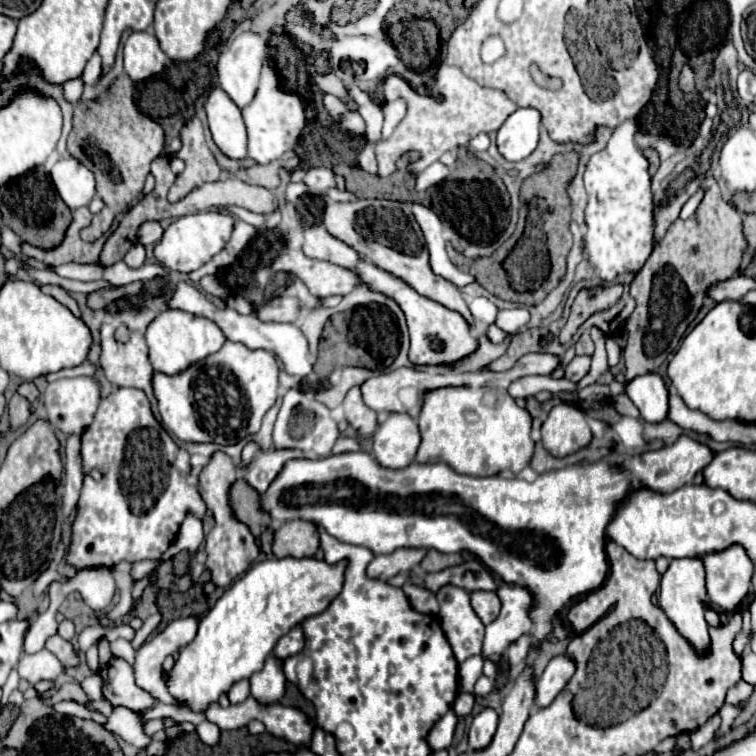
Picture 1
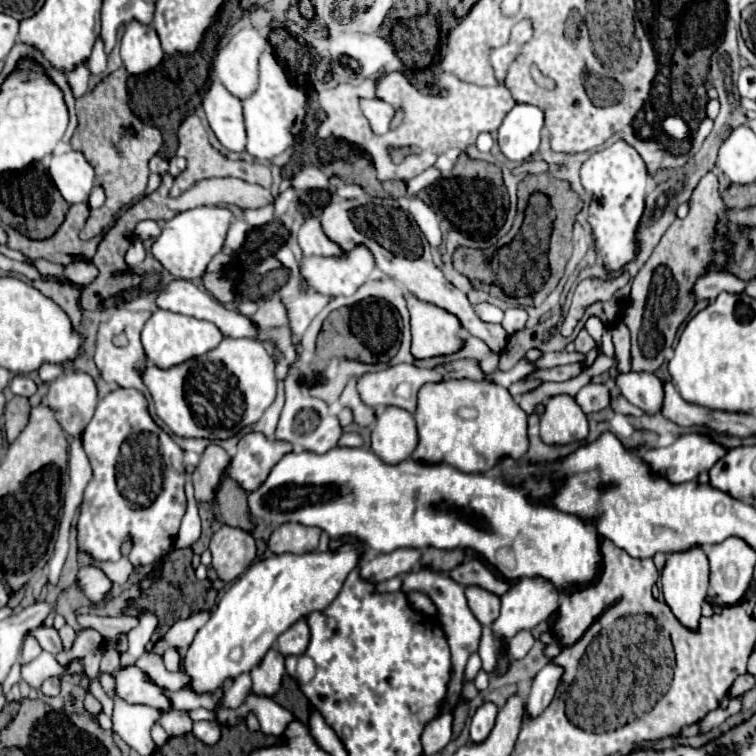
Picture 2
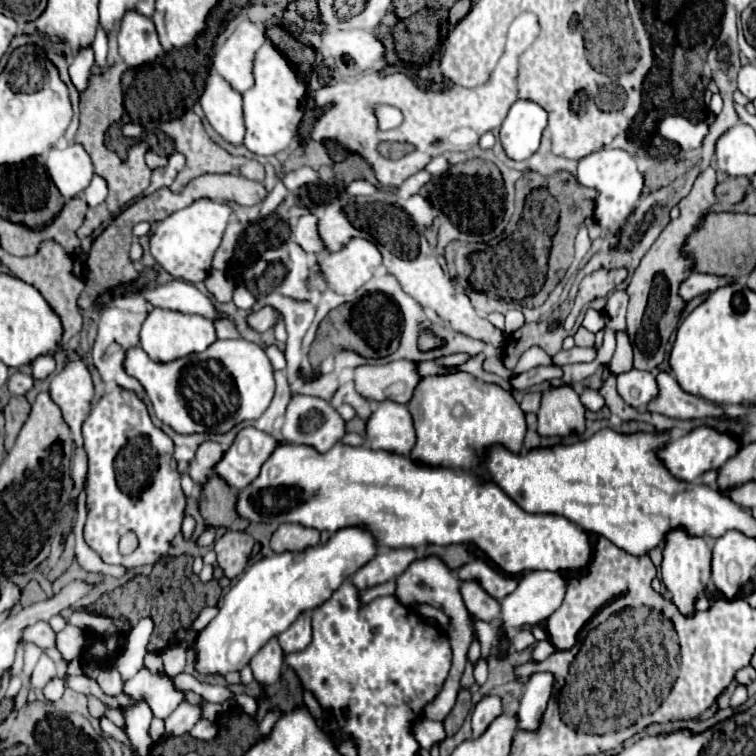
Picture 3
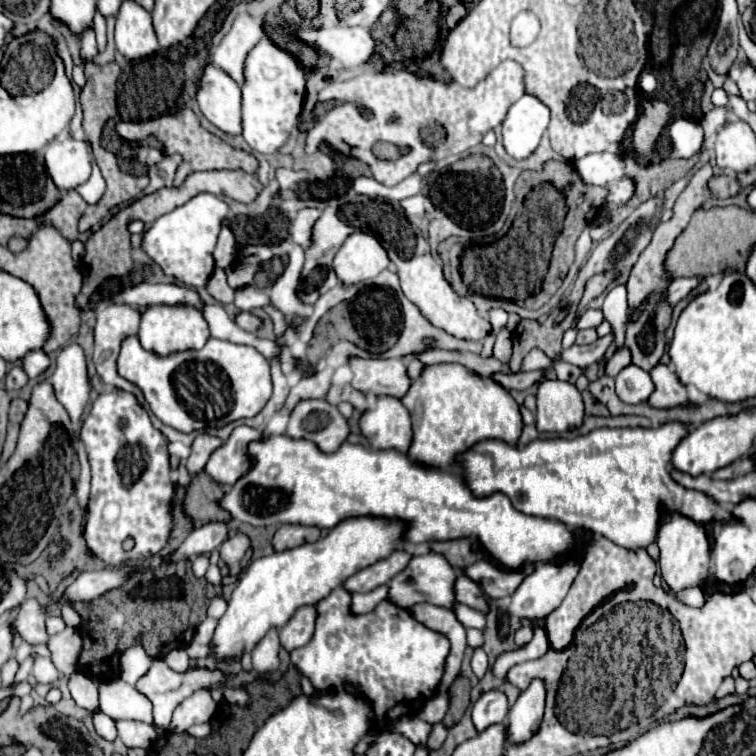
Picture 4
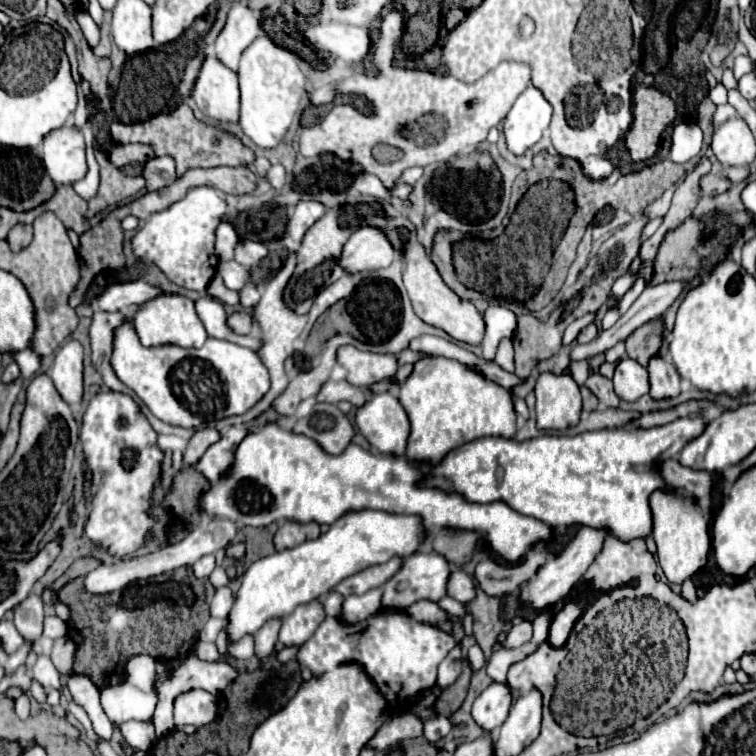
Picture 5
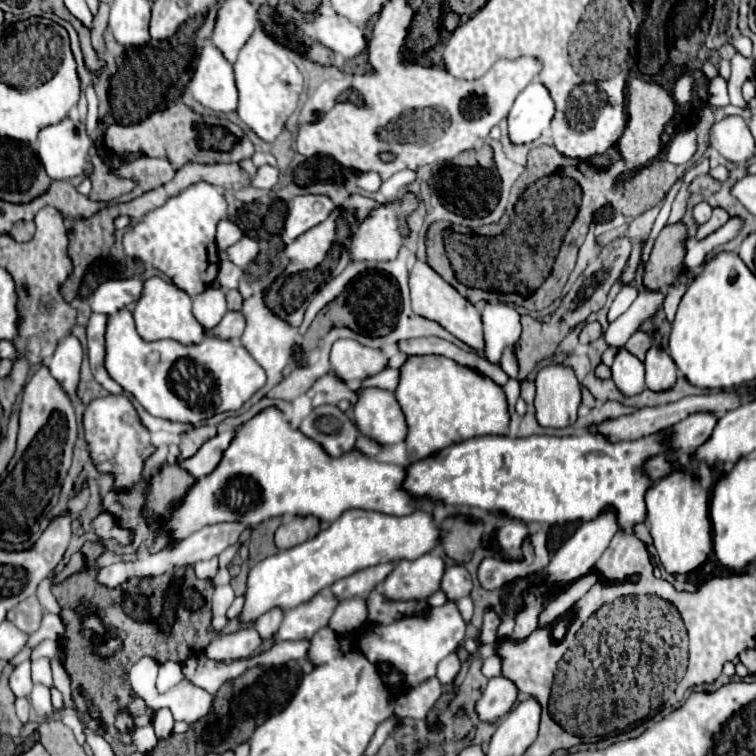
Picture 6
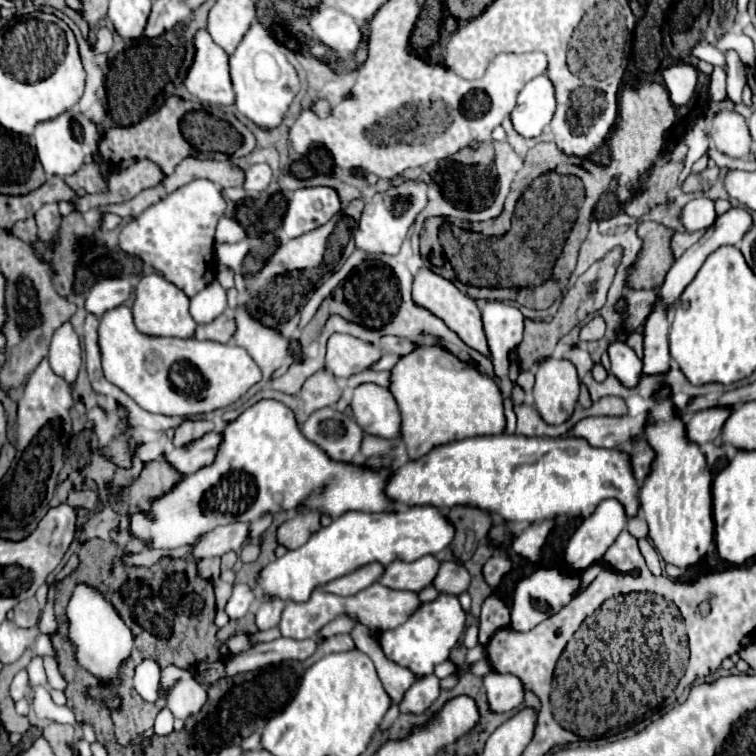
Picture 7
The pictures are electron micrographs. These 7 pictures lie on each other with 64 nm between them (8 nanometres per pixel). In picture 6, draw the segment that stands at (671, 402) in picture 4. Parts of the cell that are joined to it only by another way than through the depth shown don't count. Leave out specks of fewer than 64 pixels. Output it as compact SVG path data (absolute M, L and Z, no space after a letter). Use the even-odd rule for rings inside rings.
M652 342L646 352L646 386L650 390L666 390L676 382L676 364L664 346Z

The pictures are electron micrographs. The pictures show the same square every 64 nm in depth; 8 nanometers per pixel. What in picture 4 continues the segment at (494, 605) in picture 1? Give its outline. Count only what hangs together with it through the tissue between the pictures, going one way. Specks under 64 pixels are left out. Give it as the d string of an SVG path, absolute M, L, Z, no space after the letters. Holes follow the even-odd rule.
M460 574L454 582L454 596L458 602L486 614L486 596L484 592L480 590L478 584L474 584L474 580L470 580L466 574Z

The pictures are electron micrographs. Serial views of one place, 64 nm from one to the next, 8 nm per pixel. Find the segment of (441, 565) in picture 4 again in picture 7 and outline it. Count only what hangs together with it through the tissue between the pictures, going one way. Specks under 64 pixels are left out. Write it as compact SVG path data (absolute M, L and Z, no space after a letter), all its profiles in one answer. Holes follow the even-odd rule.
M422 556L414 562L394 560L384 568L380 576L380 584L394 588L394 590L412 590L420 592L424 586L434 580L434 572L438 572L438 560L434 556Z

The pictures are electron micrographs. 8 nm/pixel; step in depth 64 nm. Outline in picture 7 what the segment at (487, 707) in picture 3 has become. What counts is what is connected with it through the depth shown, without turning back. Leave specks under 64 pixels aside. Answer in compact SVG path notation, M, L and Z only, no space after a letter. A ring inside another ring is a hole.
M490 672L482 676L490 708L496 712L510 712L524 702L526 688L522 680L514 674L498 674Z

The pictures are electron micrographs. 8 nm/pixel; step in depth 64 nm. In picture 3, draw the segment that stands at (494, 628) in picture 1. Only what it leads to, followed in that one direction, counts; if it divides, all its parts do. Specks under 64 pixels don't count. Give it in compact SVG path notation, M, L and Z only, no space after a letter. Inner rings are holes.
M532 570L532 572L524 572L520 576L518 588L504 598L502 602L502 624L504 628L520 628L520 626L534 626L544 622L554 610L560 608L566 588L568 588L570 578L562 572L540 572L540 570Z

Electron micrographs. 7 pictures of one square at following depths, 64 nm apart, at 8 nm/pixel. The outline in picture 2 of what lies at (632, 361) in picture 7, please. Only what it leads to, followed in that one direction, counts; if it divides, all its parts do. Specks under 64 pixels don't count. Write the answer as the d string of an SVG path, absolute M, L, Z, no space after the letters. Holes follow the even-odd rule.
M628 372L616 378L620 394L648 414L656 414L662 406L662 380L650 372Z

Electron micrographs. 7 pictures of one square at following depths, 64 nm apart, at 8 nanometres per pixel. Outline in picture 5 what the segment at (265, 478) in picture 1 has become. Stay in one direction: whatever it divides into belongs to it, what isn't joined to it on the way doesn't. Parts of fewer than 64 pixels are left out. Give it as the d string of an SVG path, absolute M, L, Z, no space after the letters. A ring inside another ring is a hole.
M242 424L226 428L222 432L220 440L214 442L204 452L204 456L194 464L194 470L200 472L210 482L218 480L218 476L222 476L222 472L226 472L226 468L230 468L230 452L234 452L234 448L242 440L242 436L246 436L246 432L248 432L248 428Z

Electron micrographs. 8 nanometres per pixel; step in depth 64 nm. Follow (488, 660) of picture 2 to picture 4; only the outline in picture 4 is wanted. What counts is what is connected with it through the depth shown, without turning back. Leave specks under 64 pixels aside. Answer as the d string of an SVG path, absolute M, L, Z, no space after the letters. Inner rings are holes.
M454 602L452 604L452 612L456 614L456 618L464 624L464 628L478 628L478 630L484 630L486 626L486 620L484 616L478 612L478 610L470 610L466 604L460 604L460 602Z

